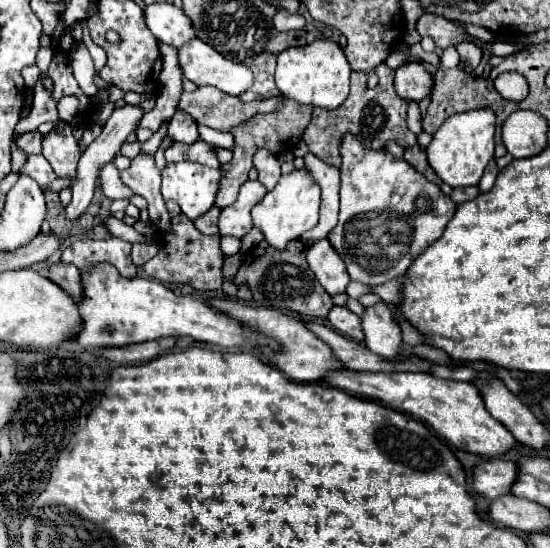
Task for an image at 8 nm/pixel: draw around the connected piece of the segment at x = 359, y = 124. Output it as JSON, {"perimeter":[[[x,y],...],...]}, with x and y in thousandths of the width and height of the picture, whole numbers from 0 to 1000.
{"perimeter":[[[698,115],[687,119],[687,126],[680,126],[680,130],[687,137],[687,162],[673,162],[665,155],[665,141],[658,141],[658,133],[640,133],[636,173],[615,199],[604,199],[604,203],[578,199],[578,195],[571,199],[567,221],[556,232],[556,243],[549,254],[560,265],[564,279],[571,279],[589,297],[600,297],[607,305],[622,301],[618,265],[622,265],[622,250],[629,243],[644,246],[651,257],[658,257],[658,265],[665,272],[680,272],[680,276],[698,272],[702,261],[709,261],[709,257],[731,265],[735,272],[760,265],[760,250],[738,228],[742,188],[720,173],[716,155],[713,155],[716,151],[716,130],[709,122],[702,122]]]}

